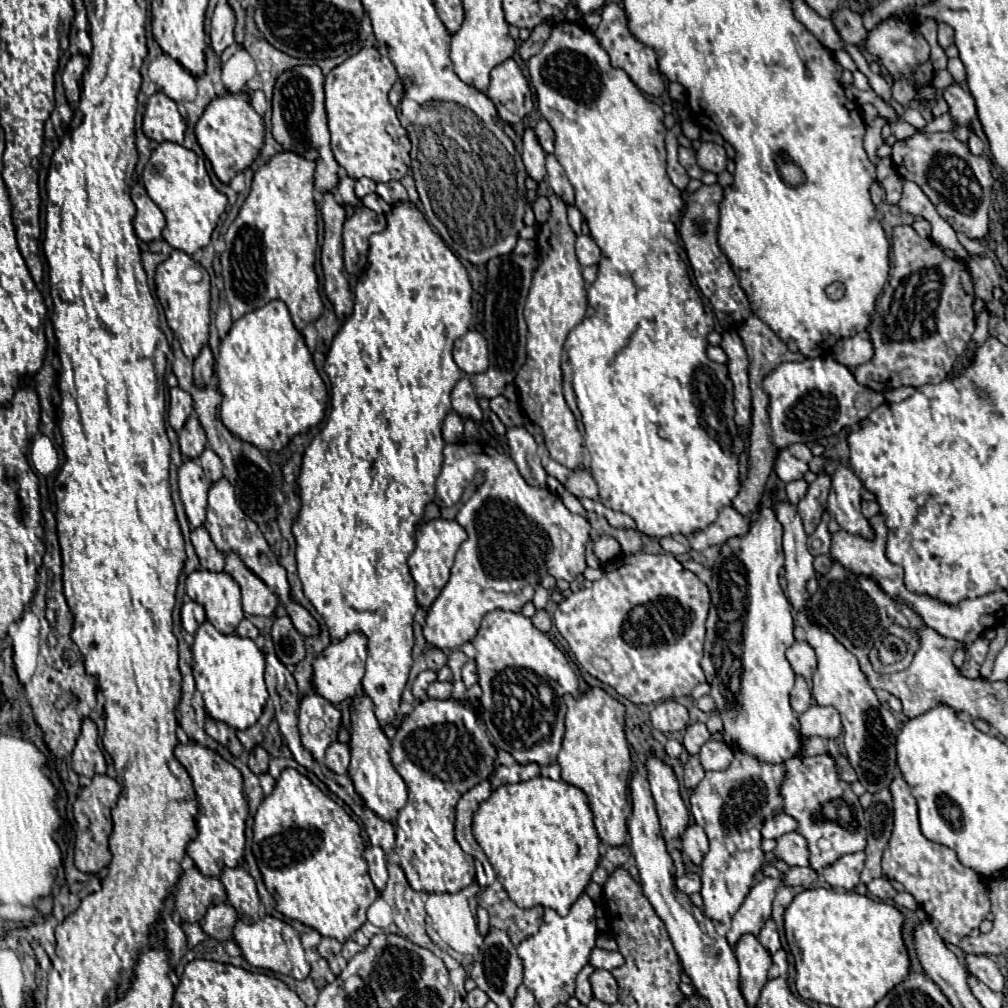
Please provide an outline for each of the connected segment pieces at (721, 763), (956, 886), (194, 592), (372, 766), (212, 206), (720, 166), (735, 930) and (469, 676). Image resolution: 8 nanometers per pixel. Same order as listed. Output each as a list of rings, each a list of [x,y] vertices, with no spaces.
[[[706,741],[698,753],[704,771],[726,771],[734,759],[734,753],[724,741]]]
[[[900,775],[892,781],[890,793],[894,801],[894,831],[882,855],[882,871],[886,877],[900,881],[904,889],[926,911],[940,937],[946,943],[958,947],[960,941],[974,929],[978,929],[990,913],[986,879],[974,869],[964,867],[952,849],[938,845],[922,835],[916,799],[912,797],[906,781],[902,781]]]
[[[200,569],[188,575],[186,593],[192,601],[204,607],[206,619],[224,635],[232,635],[244,619],[238,583],[226,573],[210,573]]]
[[[356,695],[352,701],[352,739],[350,739],[350,749],[352,749],[352,761],[348,767],[348,775],[354,783],[356,793],[362,797],[364,805],[376,813],[382,821],[388,821],[396,825],[396,817],[400,809],[408,801],[408,789],[398,771],[390,763],[390,743],[384,731],[380,729],[376,715],[374,715],[374,705],[366,695]]]
[[[164,141],[156,147],[150,161],[146,163],[142,179],[150,199],[164,213],[164,219],[166,219],[166,227],[162,229],[164,241],[172,249],[184,251],[186,255],[192,255],[198,249],[204,249],[210,243],[212,231],[228,203],[226,195],[212,185],[206,173],[204,159],[178,143]]]
[[[702,141],[700,149],[696,151],[696,161],[698,161],[700,169],[718,175],[726,169],[726,151],[724,151],[724,147],[720,147],[716,143]]]
[[[764,877],[764,879],[760,879],[760,883],[756,883],[750,889],[748,897],[744,899],[740,909],[732,917],[732,927],[726,935],[730,947],[734,947],[742,939],[742,935],[746,935],[746,933],[758,937],[762,925],[770,917],[772,899],[774,899],[774,893],[776,893],[778,885],[780,885],[778,879]]]
[[[468,661],[462,667],[462,681],[464,681],[466,687],[472,687],[478,681],[478,673],[476,673],[476,663],[474,661]]]

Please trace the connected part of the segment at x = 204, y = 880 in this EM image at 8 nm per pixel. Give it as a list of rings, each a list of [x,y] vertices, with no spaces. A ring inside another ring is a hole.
[[[196,867],[184,871],[174,893],[174,909],[184,923],[200,923],[208,907],[224,901],[224,885],[214,877],[204,877]]]

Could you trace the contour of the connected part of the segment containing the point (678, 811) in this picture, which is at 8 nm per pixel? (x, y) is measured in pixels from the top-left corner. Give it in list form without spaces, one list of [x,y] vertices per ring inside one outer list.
[[[650,757],[646,761],[646,767],[648,767],[650,789],[652,789],[660,825],[662,825],[662,837],[666,843],[670,843],[674,839],[680,839],[682,833],[688,829],[690,813],[680,797],[678,781],[672,769],[666,763],[658,761],[656,757]]]

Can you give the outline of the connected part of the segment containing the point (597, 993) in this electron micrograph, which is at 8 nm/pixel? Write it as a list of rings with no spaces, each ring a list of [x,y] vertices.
[[[596,969],[590,977],[592,981],[592,991],[594,991],[594,997],[608,1003],[608,1005],[614,1005],[618,1001],[618,983],[616,979],[612,977],[610,971],[604,971],[604,969]]]

